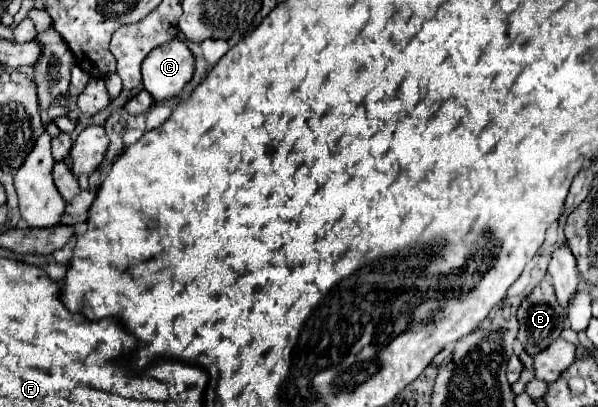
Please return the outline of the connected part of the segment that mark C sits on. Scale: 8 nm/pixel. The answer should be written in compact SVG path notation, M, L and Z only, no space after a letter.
M170 40L154 48L142 64L144 88L156 102L174 98L194 74L194 56L182 40Z

